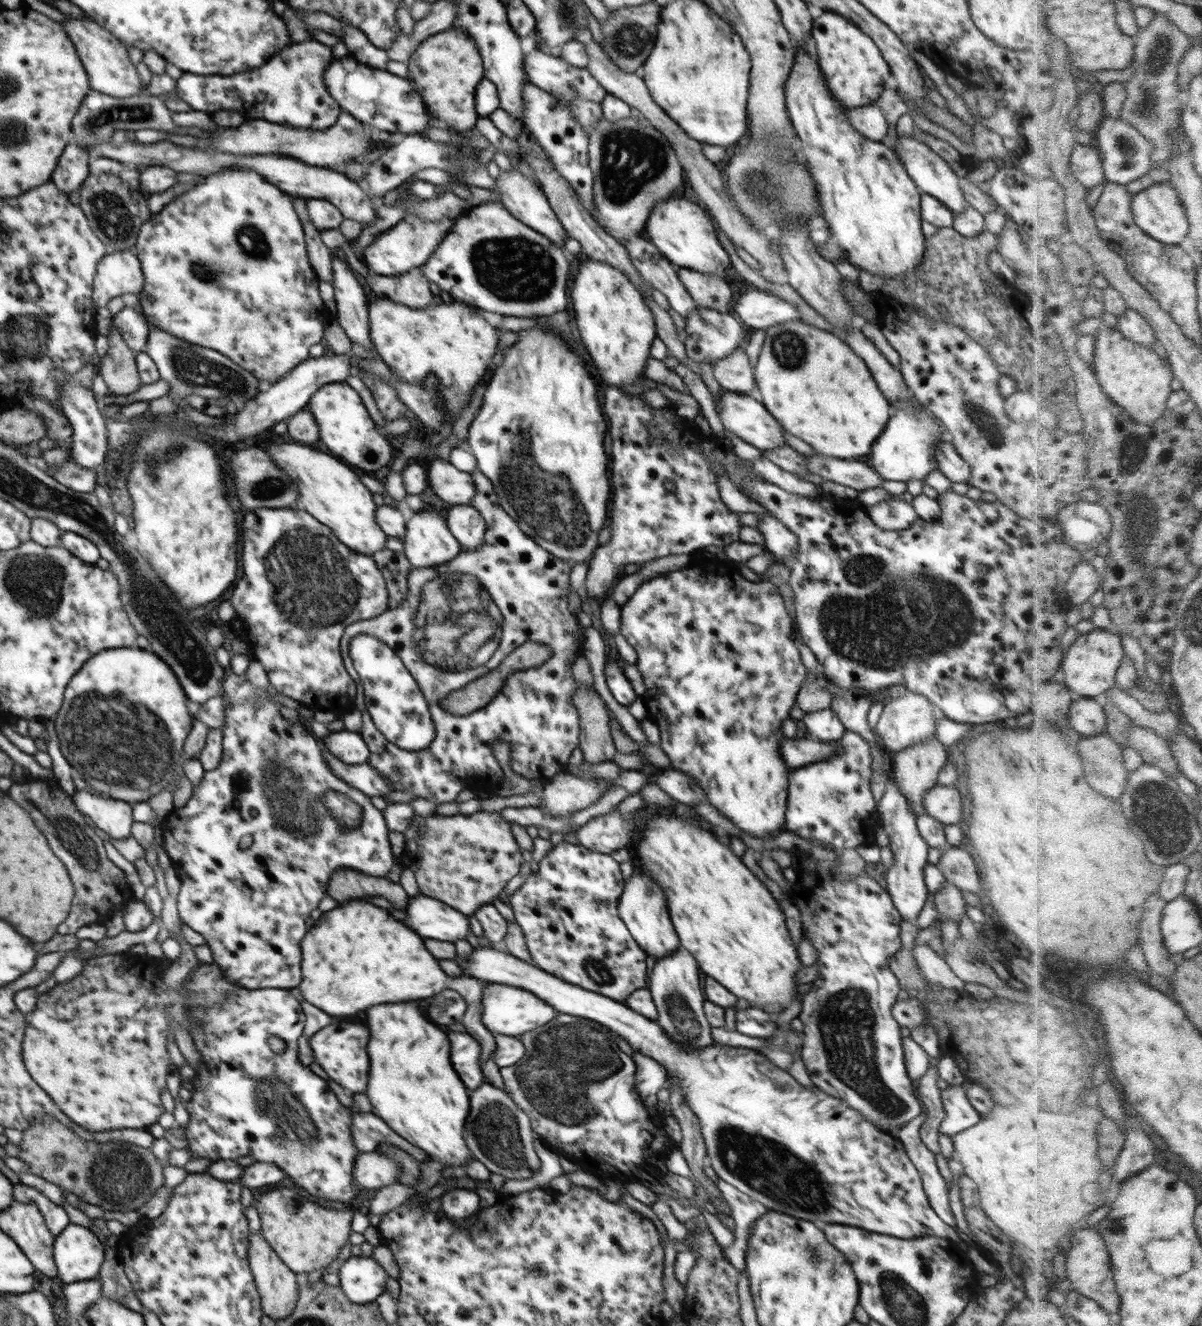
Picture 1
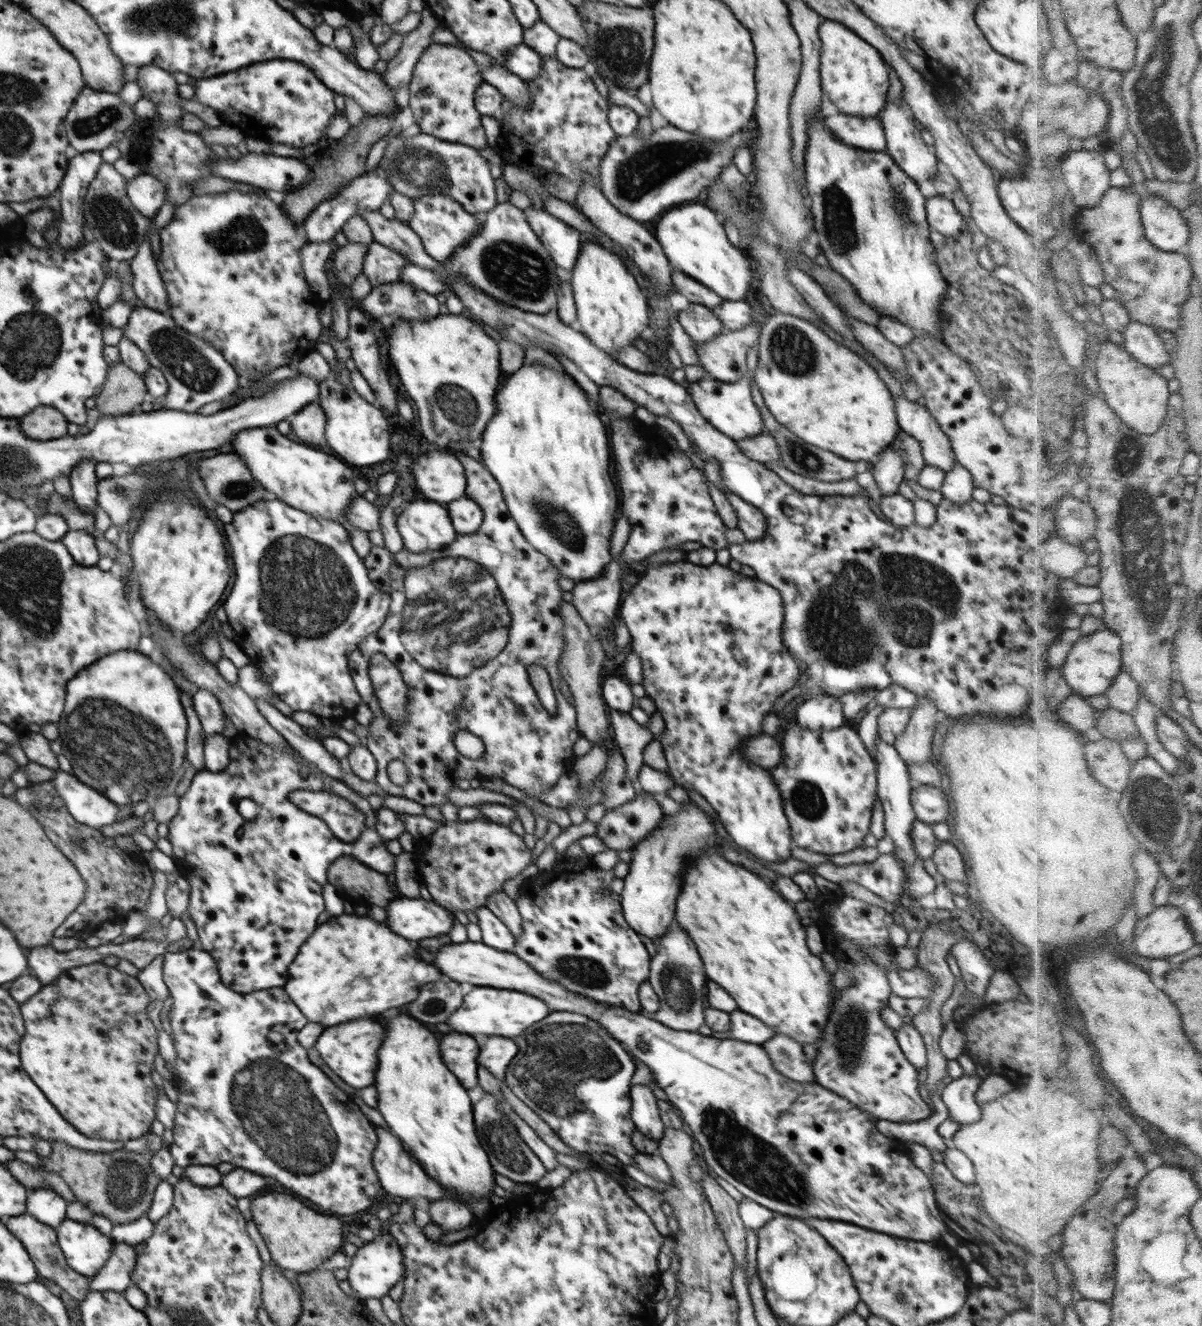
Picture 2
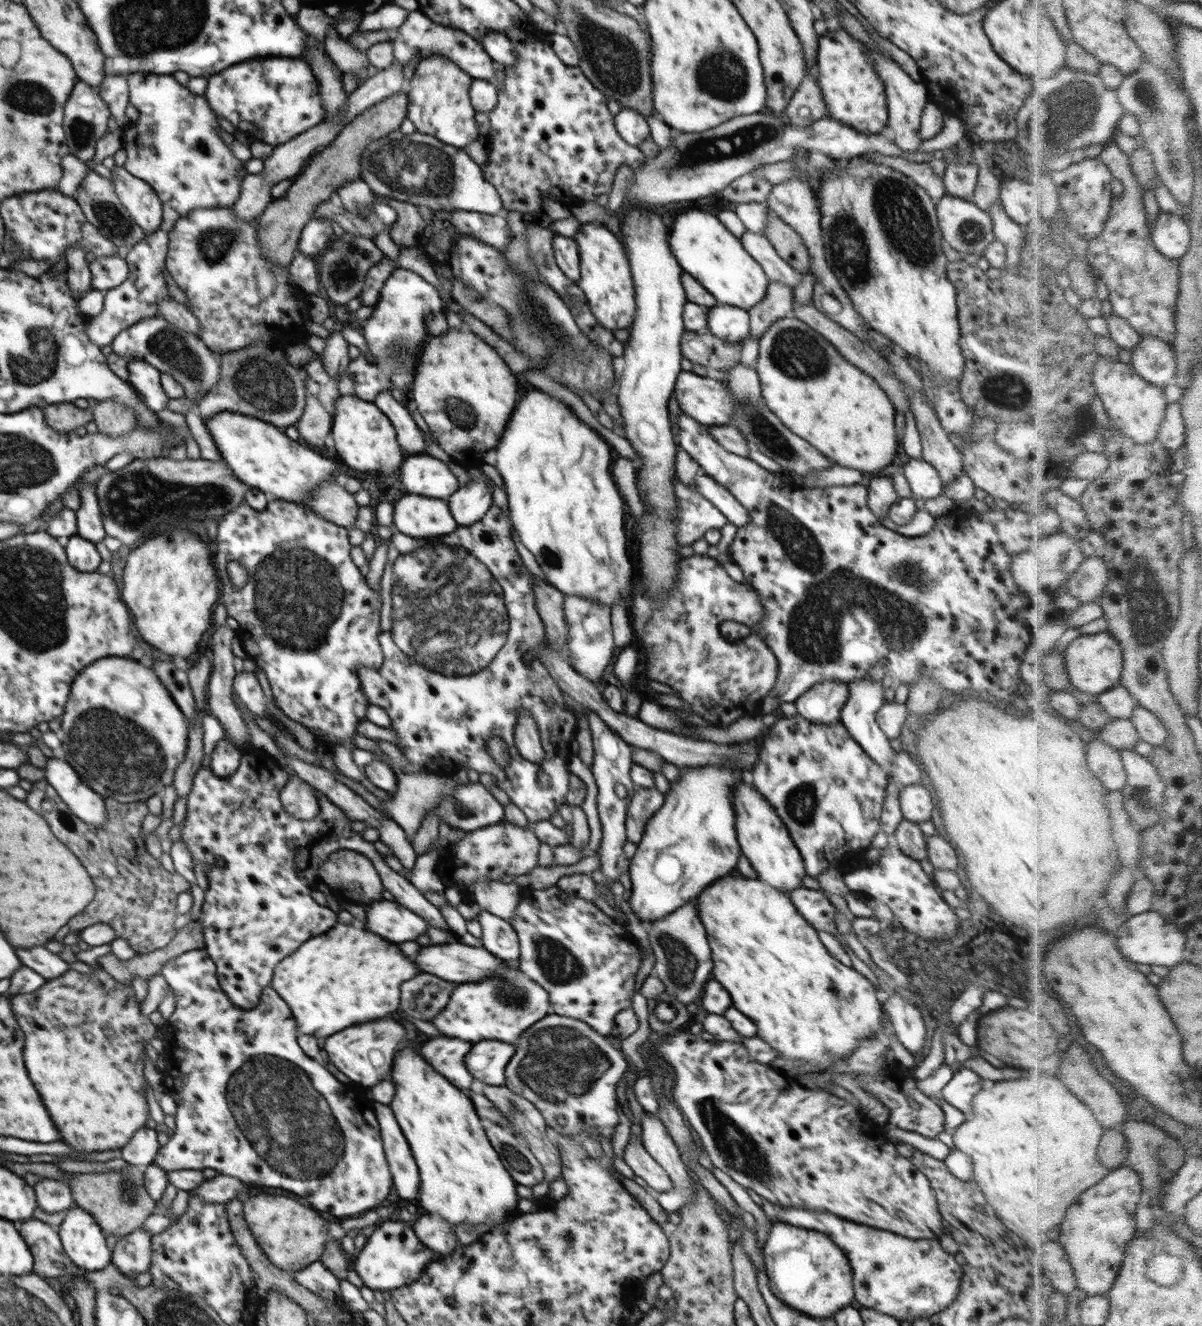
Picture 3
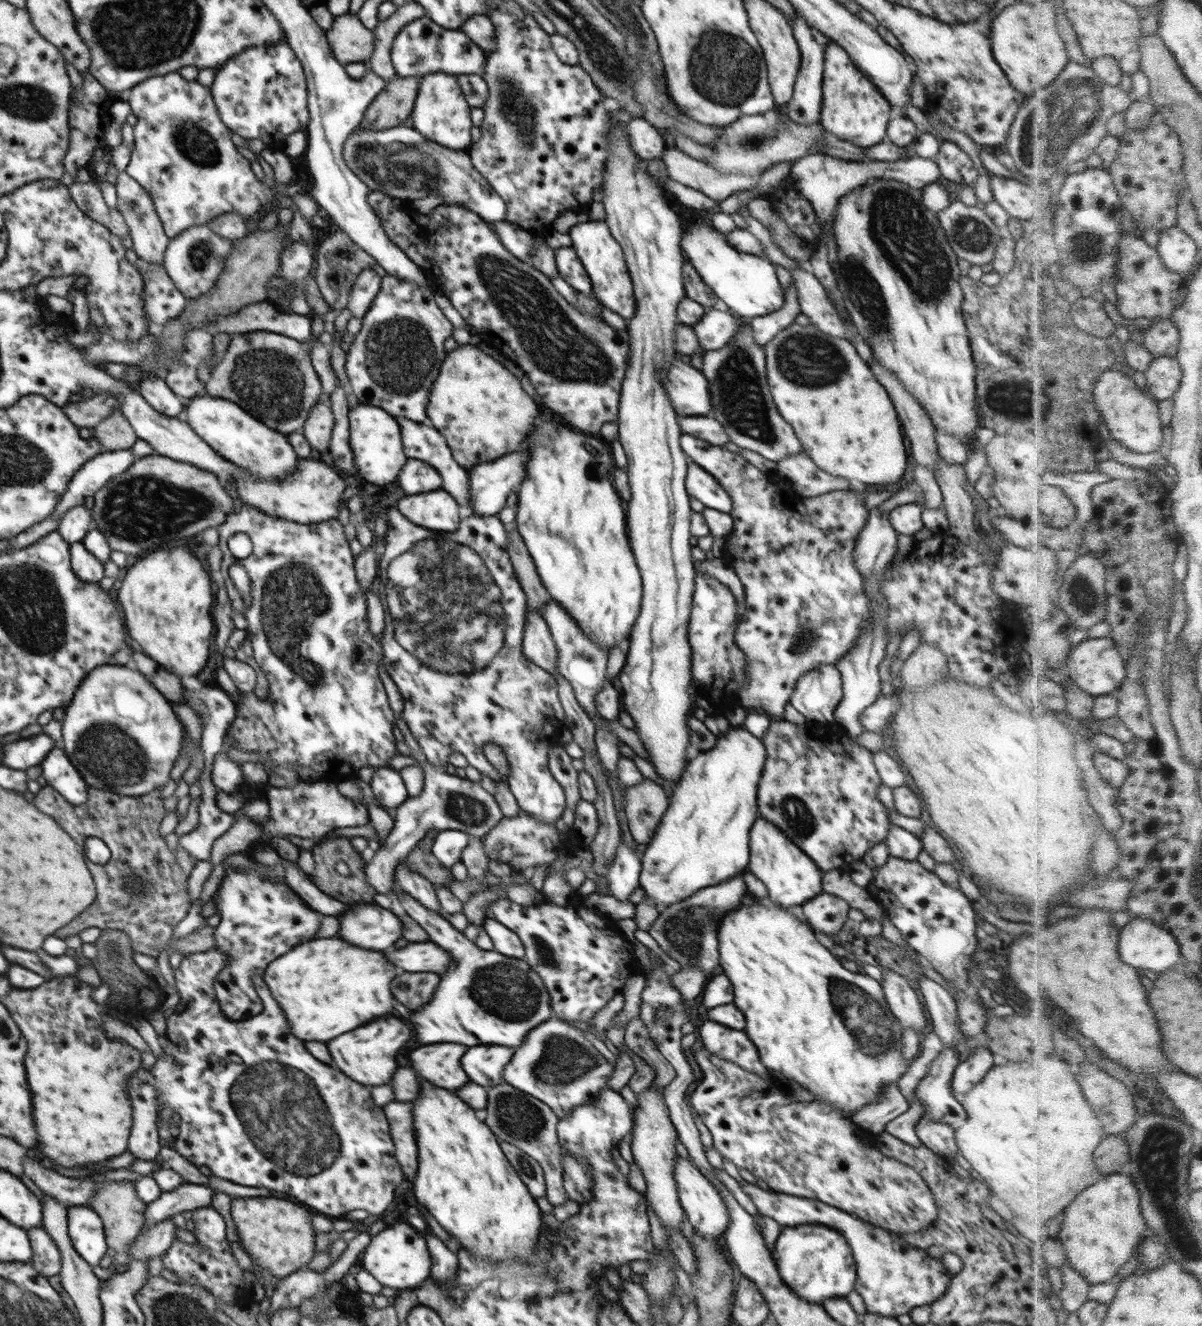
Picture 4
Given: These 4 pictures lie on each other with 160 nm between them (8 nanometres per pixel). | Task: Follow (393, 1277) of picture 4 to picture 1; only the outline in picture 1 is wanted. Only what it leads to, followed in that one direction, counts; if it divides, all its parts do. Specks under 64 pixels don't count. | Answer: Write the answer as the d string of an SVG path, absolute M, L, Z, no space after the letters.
M351 1256L339 1268L340 1288L356 1304L375 1301L387 1290L384 1268L372 1256Z

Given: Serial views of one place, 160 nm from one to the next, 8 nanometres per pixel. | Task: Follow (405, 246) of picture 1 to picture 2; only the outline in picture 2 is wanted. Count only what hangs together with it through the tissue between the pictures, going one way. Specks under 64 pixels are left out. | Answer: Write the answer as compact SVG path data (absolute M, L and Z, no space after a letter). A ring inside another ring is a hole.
M418 191L412 200L415 211L412 219L408 221L408 228L416 232L426 254L438 262L446 263L454 255L454 249L462 247L470 236L480 231L481 215L469 213L458 201L444 194ZM372 242L368 247L364 265L361 272L366 275L372 287L378 287L384 283L398 281L400 271L404 266L410 265L410 261L380 242Z

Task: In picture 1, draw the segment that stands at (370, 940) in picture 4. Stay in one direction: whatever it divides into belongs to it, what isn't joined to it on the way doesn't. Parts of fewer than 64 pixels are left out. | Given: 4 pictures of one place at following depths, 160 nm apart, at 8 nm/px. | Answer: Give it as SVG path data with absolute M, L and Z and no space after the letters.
M417 894L409 897L404 909L407 925L422 938L451 943L466 939L469 930L467 915L442 901Z

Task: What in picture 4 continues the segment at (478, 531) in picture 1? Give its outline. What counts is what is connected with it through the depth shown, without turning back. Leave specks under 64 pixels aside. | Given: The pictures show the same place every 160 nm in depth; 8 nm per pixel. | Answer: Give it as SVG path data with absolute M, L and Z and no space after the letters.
M524 448L520 452L505 454L495 461L481 463L469 471L471 478L471 482L469 482L470 506L474 515L480 517L498 516L500 510L507 506L508 494L517 491L527 477L527 460L529 460L529 454L527 448Z

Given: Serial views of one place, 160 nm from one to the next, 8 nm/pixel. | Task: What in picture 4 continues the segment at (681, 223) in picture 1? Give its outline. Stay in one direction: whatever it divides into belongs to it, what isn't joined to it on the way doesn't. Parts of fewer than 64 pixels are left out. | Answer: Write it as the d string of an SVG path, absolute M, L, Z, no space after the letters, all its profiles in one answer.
M690 224L688 232L683 233L680 246L686 260L694 266L704 283L735 314L753 319L776 312L784 306L785 292L778 282L776 266L765 258L734 249L728 245L725 234L714 229L712 224Z

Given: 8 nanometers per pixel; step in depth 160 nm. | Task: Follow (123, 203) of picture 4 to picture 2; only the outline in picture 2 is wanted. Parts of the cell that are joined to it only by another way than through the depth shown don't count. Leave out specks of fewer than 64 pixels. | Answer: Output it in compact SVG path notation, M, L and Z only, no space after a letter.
M142 173L128 180L126 190L132 206L150 220L167 200L165 186L151 174Z

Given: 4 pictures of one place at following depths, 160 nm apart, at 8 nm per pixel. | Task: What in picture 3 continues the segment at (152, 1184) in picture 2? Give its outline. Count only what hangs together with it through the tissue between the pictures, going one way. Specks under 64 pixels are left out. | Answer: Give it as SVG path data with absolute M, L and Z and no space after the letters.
M130 1164L130 1167L122 1171L73 1174L68 1184L72 1192L72 1200L75 1206L88 1212L96 1220L106 1236L109 1234L115 1237L126 1236L140 1229L156 1207L156 1201L148 1195L144 1187L143 1170L139 1166Z

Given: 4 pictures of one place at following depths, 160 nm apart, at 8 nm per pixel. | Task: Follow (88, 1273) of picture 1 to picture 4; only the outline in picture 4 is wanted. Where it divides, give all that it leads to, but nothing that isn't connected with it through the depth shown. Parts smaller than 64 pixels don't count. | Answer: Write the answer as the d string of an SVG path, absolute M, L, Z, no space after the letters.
M88 1206L68 1208L68 1234L76 1253L91 1267L98 1266L108 1252L100 1216Z

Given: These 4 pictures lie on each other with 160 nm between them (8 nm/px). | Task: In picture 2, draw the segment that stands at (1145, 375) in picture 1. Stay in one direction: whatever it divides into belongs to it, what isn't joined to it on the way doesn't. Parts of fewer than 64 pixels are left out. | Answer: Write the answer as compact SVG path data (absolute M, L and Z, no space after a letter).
M1107 340L1099 351L1097 378L1104 397L1112 408L1134 429L1144 434L1158 434L1169 417L1170 382L1159 371L1142 363L1127 347Z

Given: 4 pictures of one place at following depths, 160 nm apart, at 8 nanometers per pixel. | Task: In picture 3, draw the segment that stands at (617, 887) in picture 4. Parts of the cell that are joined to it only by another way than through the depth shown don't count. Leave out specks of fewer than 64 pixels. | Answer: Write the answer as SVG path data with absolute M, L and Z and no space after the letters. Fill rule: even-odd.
M565 595L563 611L567 622L567 645L571 652L571 665L582 677L597 686L603 685L602 673L612 656L614 656L614 639L610 623L610 606L604 606L588 598L569 597ZM586 709L589 728L593 739L594 758L592 760L592 775L598 788L597 809L602 825L603 838L599 845L600 867L599 870L606 880L618 881L623 872L629 872L630 859L624 854L626 844L625 820L627 808L632 800L633 794L641 787L634 784L630 777L632 761L632 747L628 745L612 728L606 726L599 716L592 710Z

